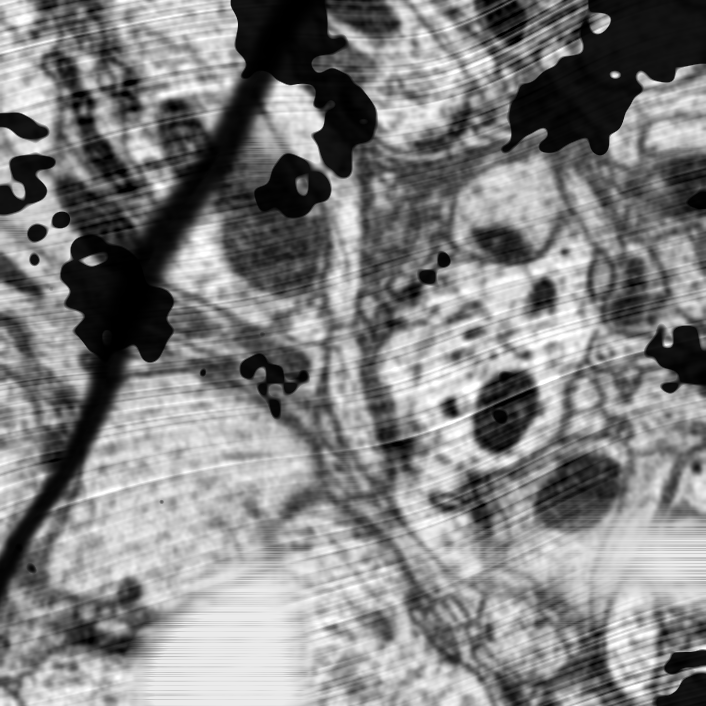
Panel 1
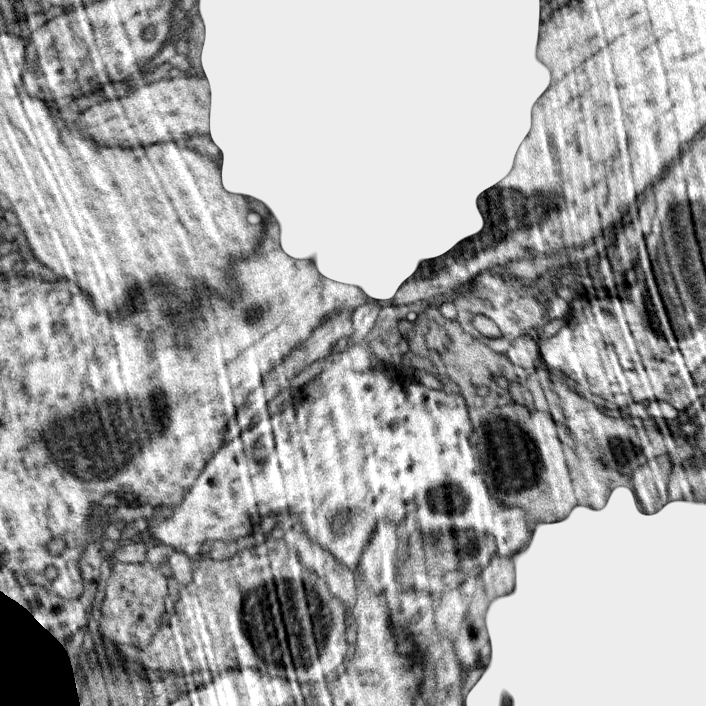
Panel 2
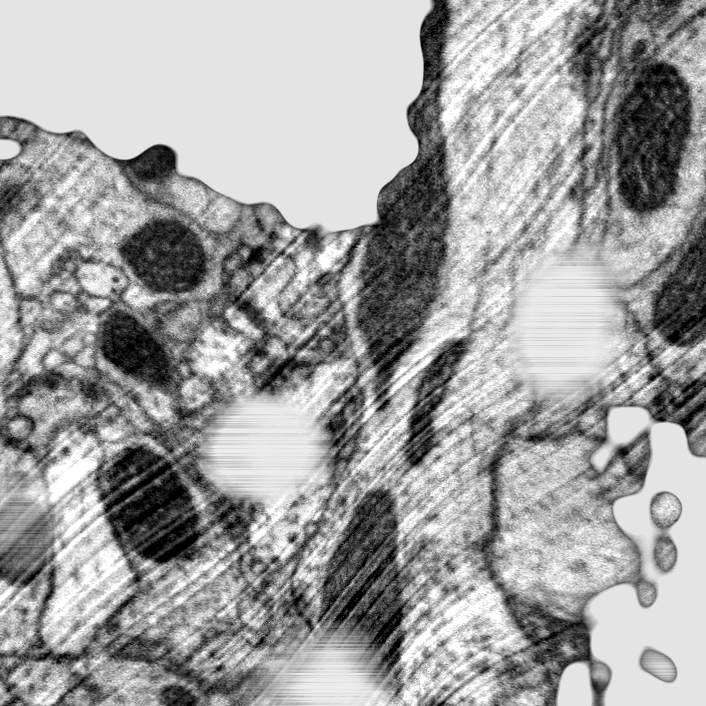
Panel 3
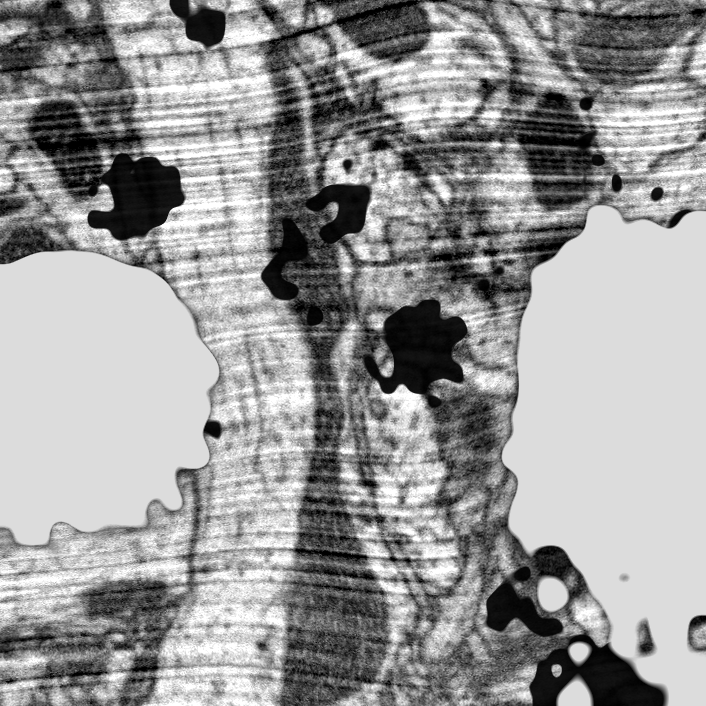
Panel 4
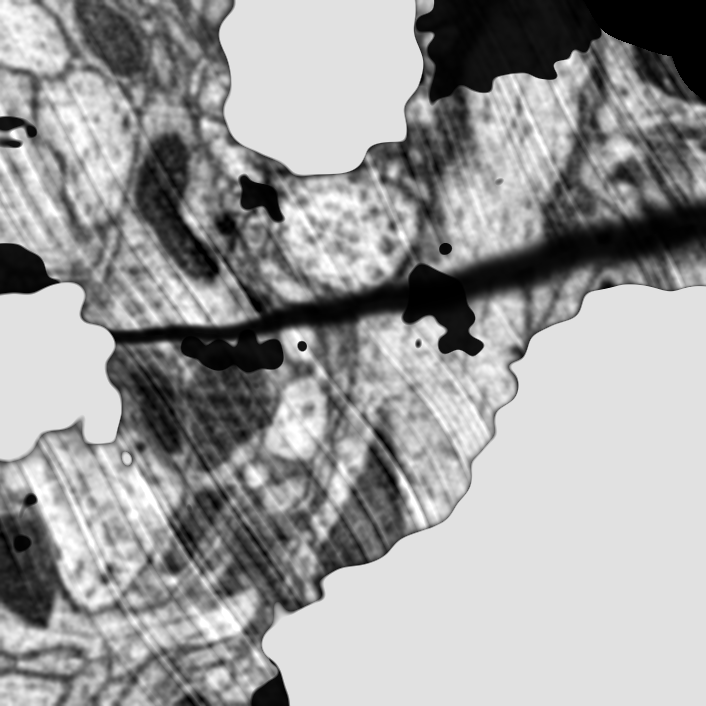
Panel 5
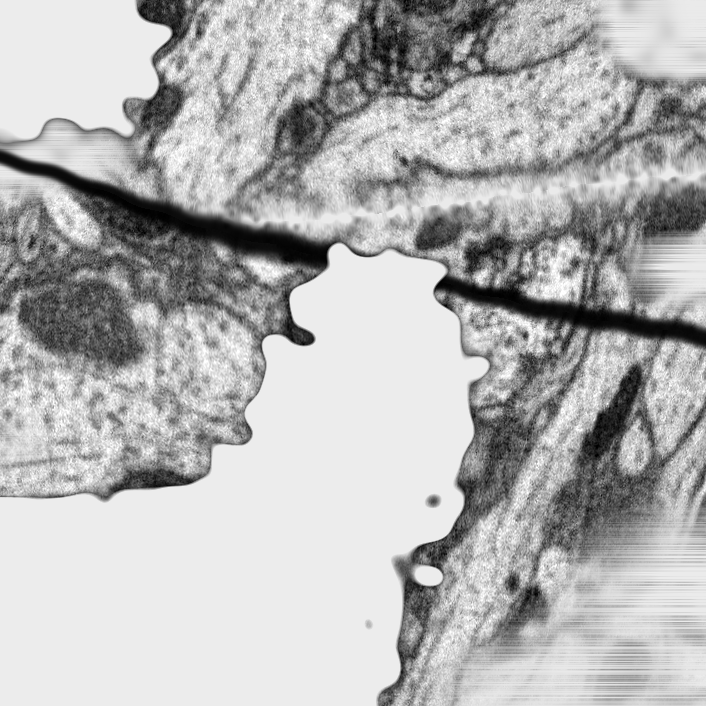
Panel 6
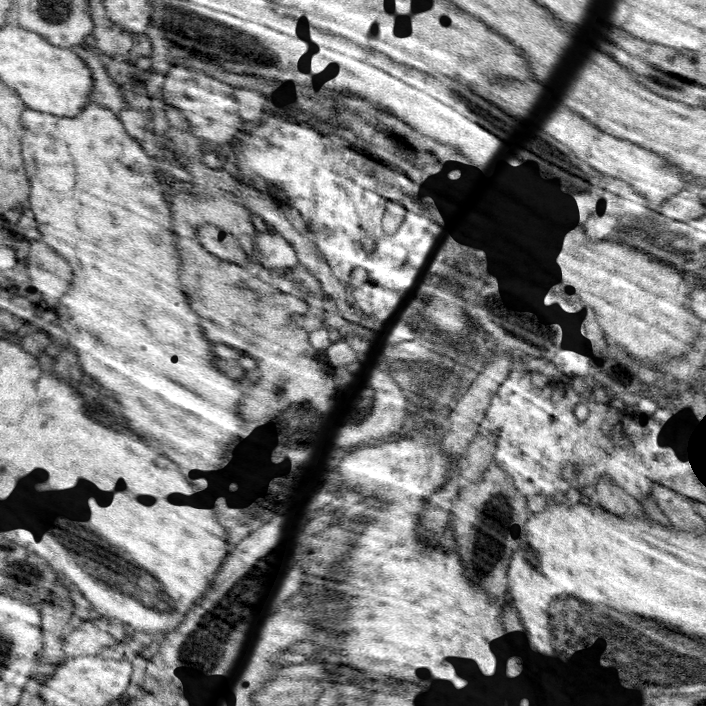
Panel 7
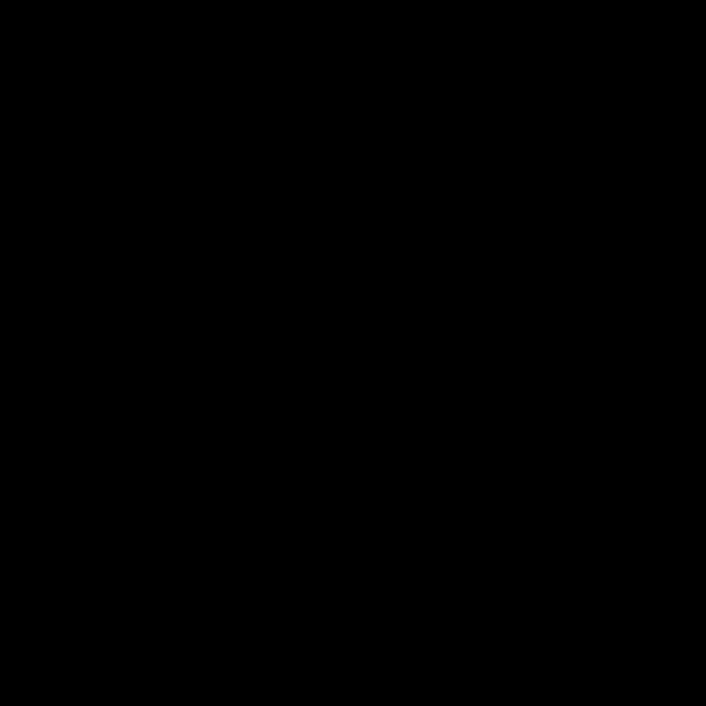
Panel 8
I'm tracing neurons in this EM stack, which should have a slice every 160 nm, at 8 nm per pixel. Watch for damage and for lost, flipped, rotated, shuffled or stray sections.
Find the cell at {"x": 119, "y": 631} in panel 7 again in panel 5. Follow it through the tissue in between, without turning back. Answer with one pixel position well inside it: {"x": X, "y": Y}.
{"x": 63, "y": 665}

